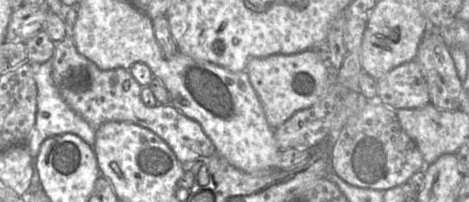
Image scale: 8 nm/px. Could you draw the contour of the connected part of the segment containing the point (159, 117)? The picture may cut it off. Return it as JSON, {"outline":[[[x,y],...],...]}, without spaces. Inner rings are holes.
{"outline":[[[67,36],[54,43],[51,58],[53,82],[66,104],[95,130],[106,122],[127,122],[145,127],[163,139],[183,165],[217,153],[212,141],[197,121],[169,104],[146,106],[141,99],[142,86],[129,70],[121,67],[99,69],[77,51],[73,40]]]}

